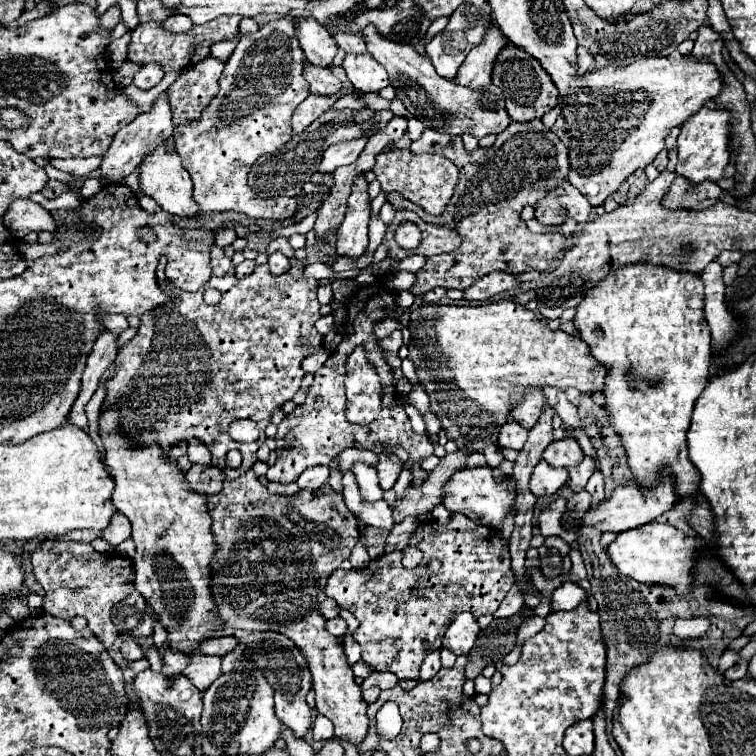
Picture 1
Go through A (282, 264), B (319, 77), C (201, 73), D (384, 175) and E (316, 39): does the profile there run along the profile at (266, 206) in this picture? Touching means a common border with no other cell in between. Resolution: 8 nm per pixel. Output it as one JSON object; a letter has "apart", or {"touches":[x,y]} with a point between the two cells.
{"A":"apart","B":{"touches":[304,78]},"C":{"touches":[208,102]},"D":"apart","E":{"touches":[297,39]}}

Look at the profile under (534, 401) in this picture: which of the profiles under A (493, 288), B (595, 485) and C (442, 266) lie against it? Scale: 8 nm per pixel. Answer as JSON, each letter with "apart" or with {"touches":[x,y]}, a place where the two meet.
{"A":"apart","B":"apart","C":"apart"}

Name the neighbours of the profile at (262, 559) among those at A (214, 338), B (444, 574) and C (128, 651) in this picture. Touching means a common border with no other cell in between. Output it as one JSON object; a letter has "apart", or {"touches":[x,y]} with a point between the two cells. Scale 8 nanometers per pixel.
{"A":{"touches":[238,476]},"B":{"touches":[327,581]},"C":"apart"}

